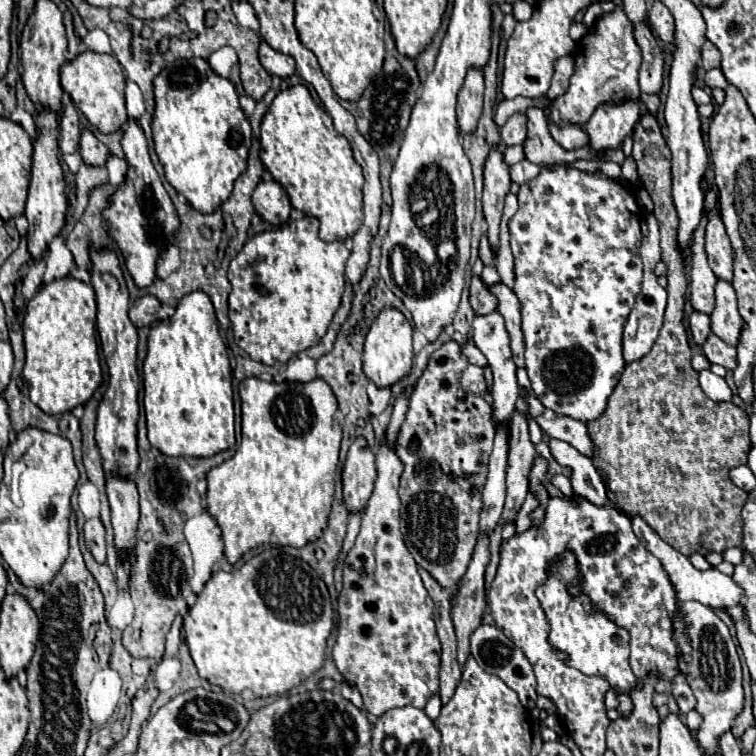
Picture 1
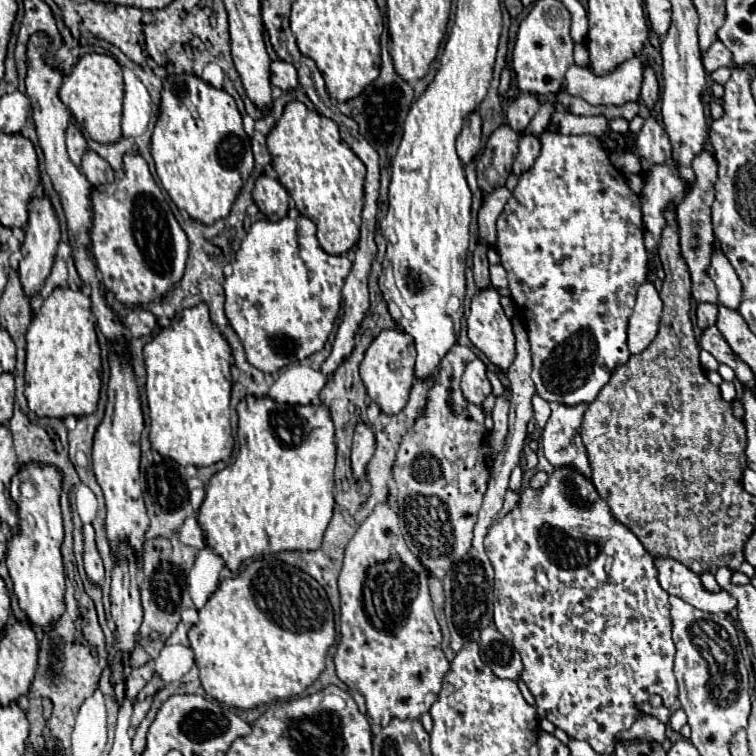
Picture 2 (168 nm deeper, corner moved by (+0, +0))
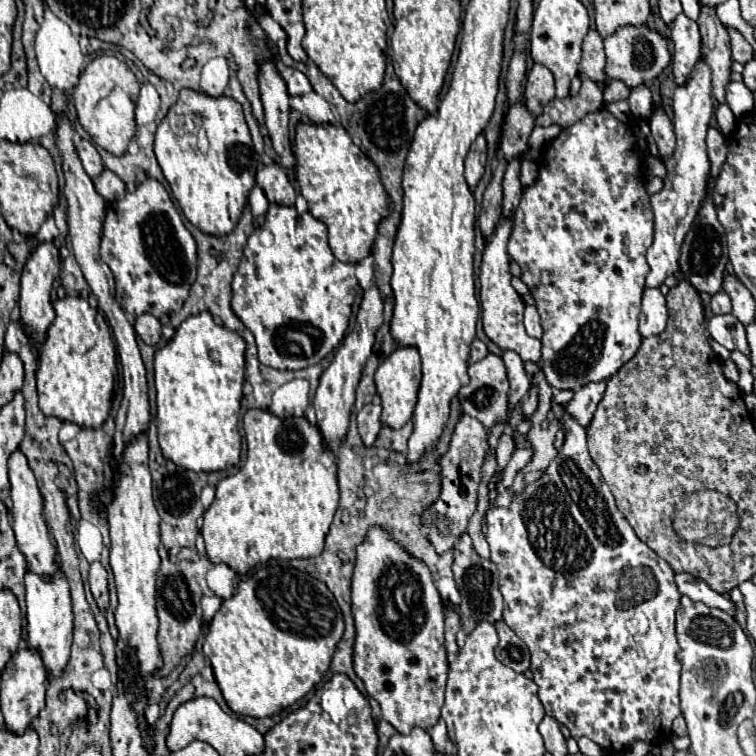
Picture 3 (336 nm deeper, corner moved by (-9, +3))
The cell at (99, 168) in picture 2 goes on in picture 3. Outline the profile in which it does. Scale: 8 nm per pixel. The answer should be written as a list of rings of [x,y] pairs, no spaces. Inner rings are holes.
[[[107,168],[101,172],[101,176],[97,176],[97,180],[93,180],[95,184],[95,190],[107,200],[107,202],[113,202],[113,200],[121,200],[121,196],[125,196],[125,182],[109,172]]]

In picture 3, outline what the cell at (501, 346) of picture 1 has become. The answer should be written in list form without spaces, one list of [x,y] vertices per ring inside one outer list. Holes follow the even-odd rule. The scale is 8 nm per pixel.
[[[503,218],[501,224],[497,226],[497,230],[495,230],[491,242],[485,246],[485,252],[483,252],[483,264],[481,264],[481,274],[479,274],[479,282],[481,282],[481,290],[479,290],[481,320],[483,320],[485,334],[501,350],[513,350],[521,356],[521,360],[539,360],[541,342],[527,336],[525,326],[523,326],[523,308],[525,308],[525,304],[523,304],[521,296],[511,286],[509,254],[507,254],[509,234],[511,234],[511,220]]]

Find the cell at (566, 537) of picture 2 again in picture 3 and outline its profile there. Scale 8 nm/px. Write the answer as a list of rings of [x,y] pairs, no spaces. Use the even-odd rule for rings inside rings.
[[[563,414],[559,422],[561,426],[567,428],[565,444],[559,450],[557,458],[547,466],[545,474],[537,482],[527,484],[527,488],[507,508],[493,506],[487,514],[487,542],[491,546],[491,560],[497,564],[497,570],[499,570],[499,590],[505,600],[503,622],[521,640],[525,640],[531,652],[533,682],[539,686],[539,700],[545,706],[545,712],[553,716],[555,720],[559,720],[561,724],[565,724],[571,730],[571,736],[575,740],[579,740],[579,736],[587,736],[593,742],[597,742],[605,752],[623,752],[629,746],[629,740],[631,740],[629,736],[645,736],[645,740],[649,740],[651,744],[661,744],[671,738],[671,722],[681,714],[681,706],[679,706],[681,664],[677,664],[677,636],[673,628],[681,594],[673,580],[675,574],[663,558],[659,558],[645,542],[637,538],[631,524],[617,510],[609,486],[603,482],[603,476],[597,464],[589,456],[585,428],[579,426],[575,420],[571,420],[567,414]],[[569,712],[575,714],[575,720],[569,720]]]

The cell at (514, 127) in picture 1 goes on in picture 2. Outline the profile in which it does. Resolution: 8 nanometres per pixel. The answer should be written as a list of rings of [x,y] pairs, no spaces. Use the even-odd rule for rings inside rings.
[[[520,93],[514,99],[514,103],[508,107],[508,113],[506,113],[508,125],[518,133],[524,131],[538,109],[540,109],[540,101],[536,93]]]

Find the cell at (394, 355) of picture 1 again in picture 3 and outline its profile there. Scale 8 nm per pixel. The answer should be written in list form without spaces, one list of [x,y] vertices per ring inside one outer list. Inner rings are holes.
[[[397,346],[389,354],[389,358],[379,364],[379,368],[375,372],[377,394],[381,396],[381,406],[383,406],[383,414],[381,414],[383,424],[387,424],[391,428],[401,428],[405,422],[411,420],[413,408],[417,404],[419,382],[421,382],[421,360],[417,356],[417,348]]]

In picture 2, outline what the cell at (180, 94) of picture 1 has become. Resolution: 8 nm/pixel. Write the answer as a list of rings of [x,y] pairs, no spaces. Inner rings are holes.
[[[170,75],[166,79],[160,117],[152,131],[152,157],[156,175],[170,199],[202,225],[212,225],[230,215],[232,203],[254,169],[250,139],[242,127],[236,101],[194,75]],[[188,105],[196,107],[198,119],[192,119]]]

